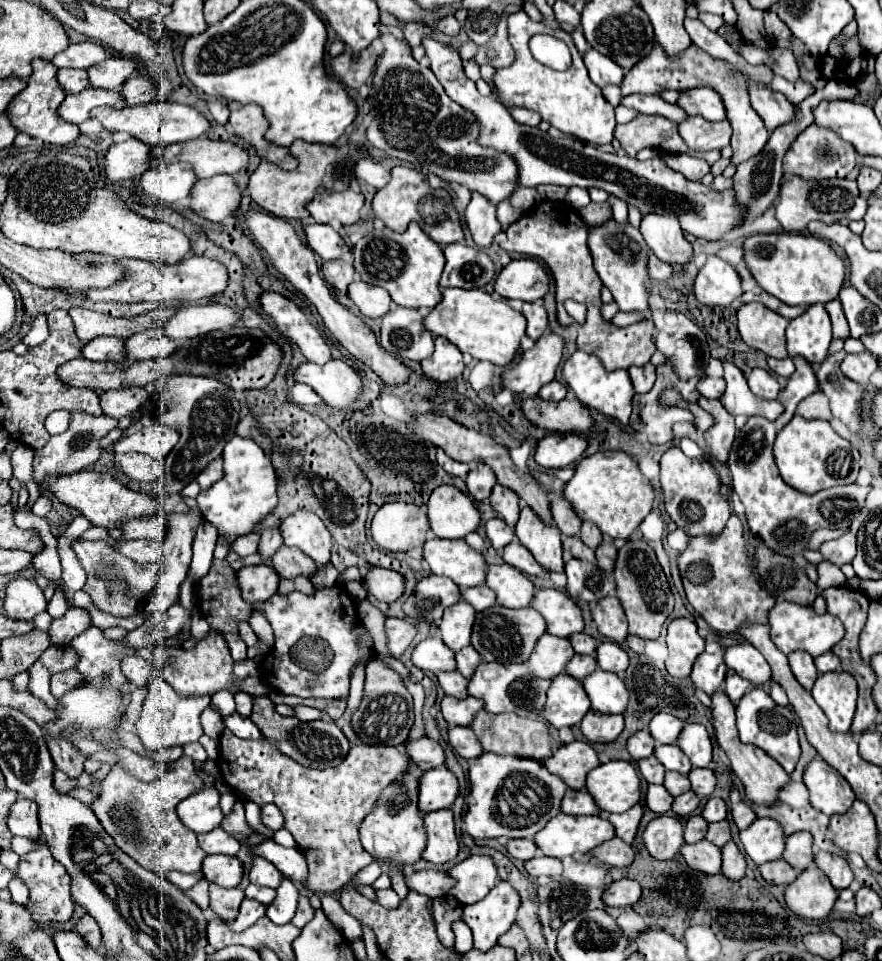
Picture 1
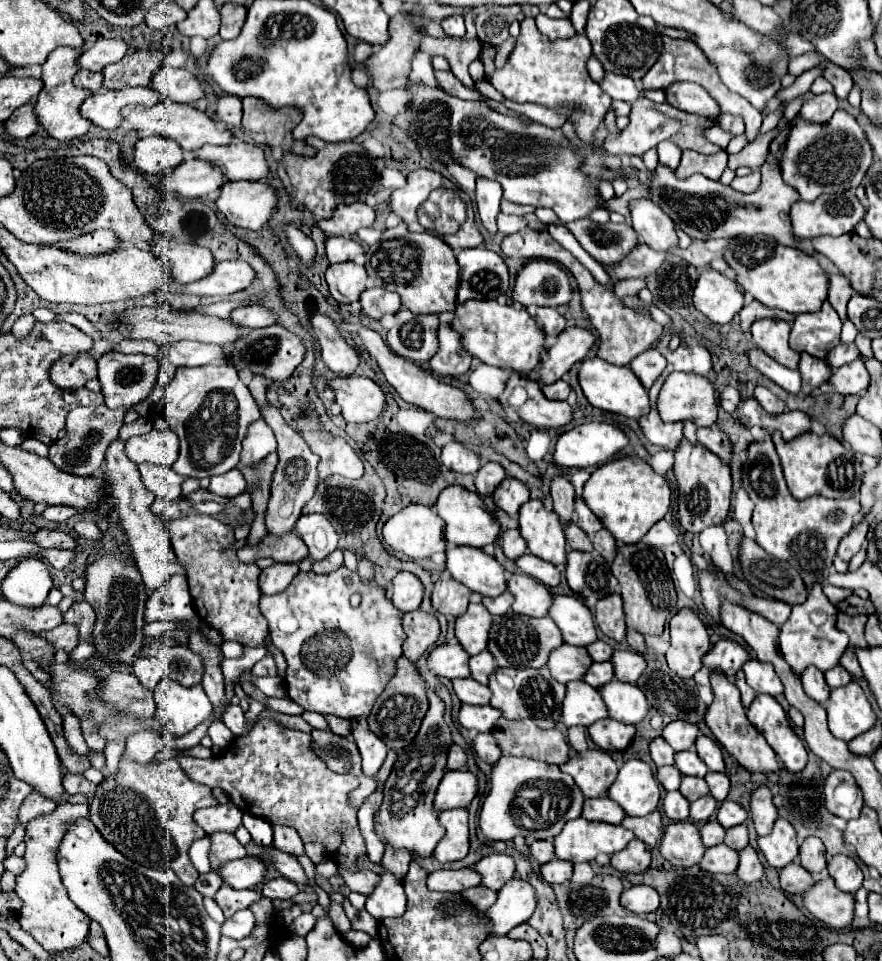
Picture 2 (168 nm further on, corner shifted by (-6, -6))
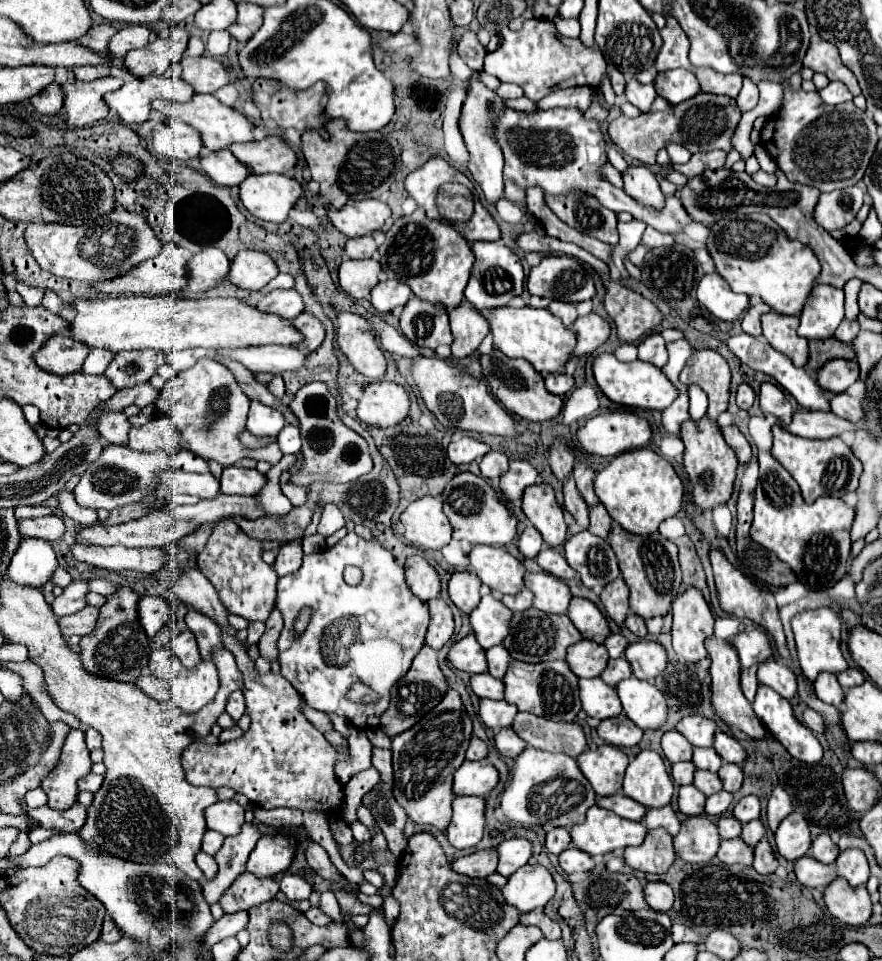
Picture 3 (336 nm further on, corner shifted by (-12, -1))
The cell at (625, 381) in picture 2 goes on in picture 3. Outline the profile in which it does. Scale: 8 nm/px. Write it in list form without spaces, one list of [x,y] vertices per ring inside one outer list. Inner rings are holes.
[[[601,353],[593,361],[593,375],[595,375],[599,389],[605,393],[605,397],[609,397],[615,403],[627,405],[627,407],[661,411],[661,409],[669,407],[673,403],[673,399],[677,397],[677,389],[673,387],[673,383],[669,383],[669,379],[665,379],[661,369],[657,369],[645,361],[623,363],[611,353]]]

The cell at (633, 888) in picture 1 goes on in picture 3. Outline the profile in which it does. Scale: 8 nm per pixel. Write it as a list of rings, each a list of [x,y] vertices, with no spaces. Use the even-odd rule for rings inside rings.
[[[663,881],[647,883],[645,889],[645,901],[653,911],[669,911],[673,905],[673,889]]]

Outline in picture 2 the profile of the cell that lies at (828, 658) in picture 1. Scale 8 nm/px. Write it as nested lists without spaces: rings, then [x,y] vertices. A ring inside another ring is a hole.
[[[837,666],[837,668],[831,668],[825,672],[825,680],[831,688],[839,688],[839,686],[847,686],[853,678],[851,678],[851,674],[847,674],[847,670],[843,666]]]

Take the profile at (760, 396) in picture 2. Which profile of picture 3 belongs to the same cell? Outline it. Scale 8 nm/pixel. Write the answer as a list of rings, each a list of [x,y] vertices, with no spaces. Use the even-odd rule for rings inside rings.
[[[763,383],[761,391],[759,391],[759,403],[761,403],[763,413],[775,415],[783,423],[791,421],[793,409],[791,409],[791,403],[787,401],[787,397],[785,397],[781,387],[777,387],[773,383]]]

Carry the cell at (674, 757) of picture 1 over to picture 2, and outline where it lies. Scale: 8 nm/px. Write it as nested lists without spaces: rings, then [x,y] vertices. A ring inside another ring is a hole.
[[[695,750],[677,752],[677,754],[675,754],[675,766],[677,766],[683,774],[687,774],[687,776],[699,776],[699,778],[703,778],[703,776],[709,772],[709,768],[707,768],[705,762],[697,756]]]

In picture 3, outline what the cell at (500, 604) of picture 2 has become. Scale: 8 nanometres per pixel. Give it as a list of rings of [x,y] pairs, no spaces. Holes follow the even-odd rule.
[[[521,589],[517,595],[513,597],[503,597],[501,599],[511,611],[525,611],[531,607],[531,601],[533,601],[533,593],[529,589]]]

